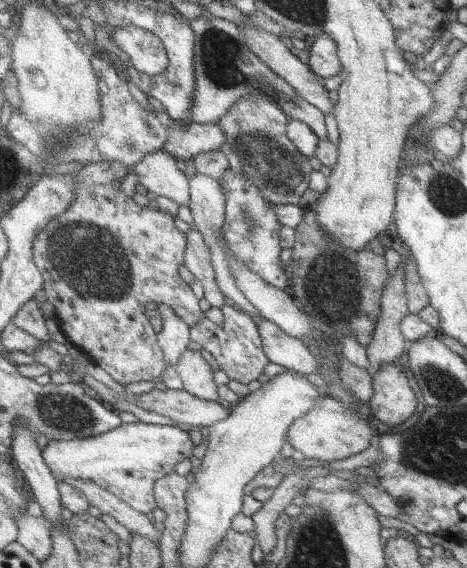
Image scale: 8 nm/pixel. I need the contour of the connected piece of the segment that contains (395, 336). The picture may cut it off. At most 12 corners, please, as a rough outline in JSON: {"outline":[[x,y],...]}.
{"outline":[[400,265],[385,279],[366,372],[397,362],[408,345],[408,313]]}

